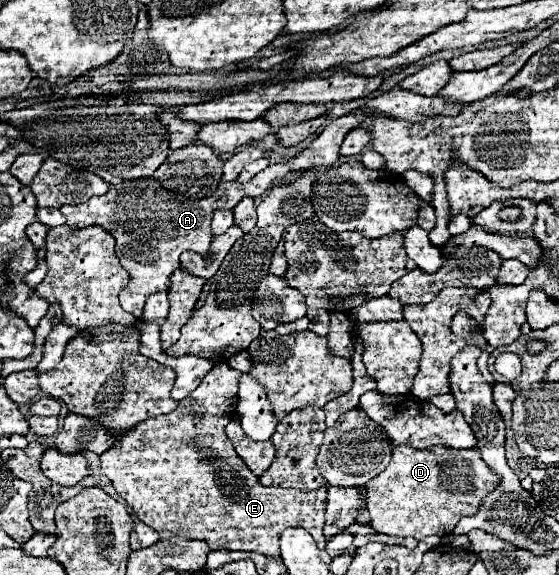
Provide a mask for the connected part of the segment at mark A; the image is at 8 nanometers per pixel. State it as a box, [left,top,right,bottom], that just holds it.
[60,108,372,318]

